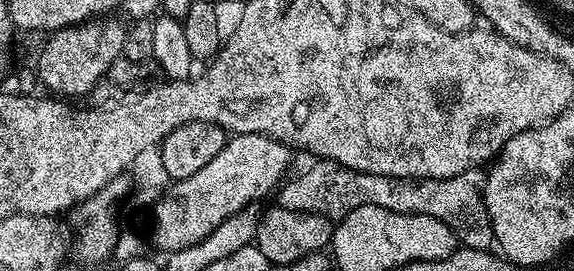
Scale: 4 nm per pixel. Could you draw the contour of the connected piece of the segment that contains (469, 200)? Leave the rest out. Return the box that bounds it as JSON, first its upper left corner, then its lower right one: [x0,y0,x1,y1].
[276,160,495,250]

